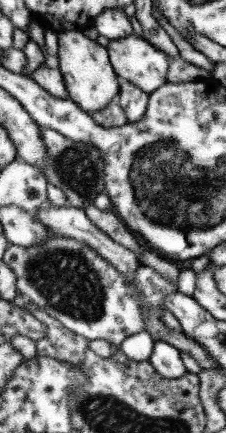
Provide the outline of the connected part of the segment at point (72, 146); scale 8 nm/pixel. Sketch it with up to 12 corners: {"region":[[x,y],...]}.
{"region":[[40,126],[42,172],[86,209],[105,194],[105,164],[92,144]]}

